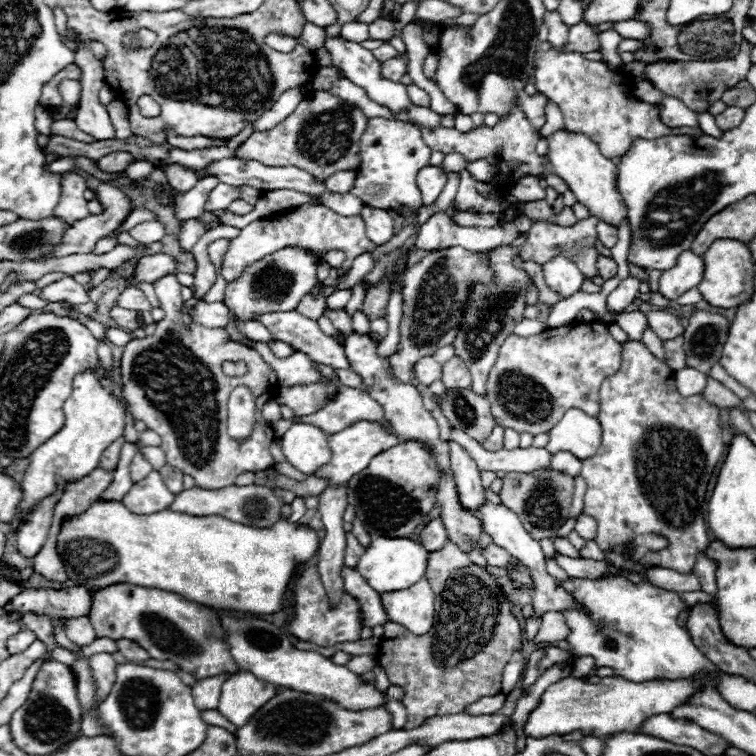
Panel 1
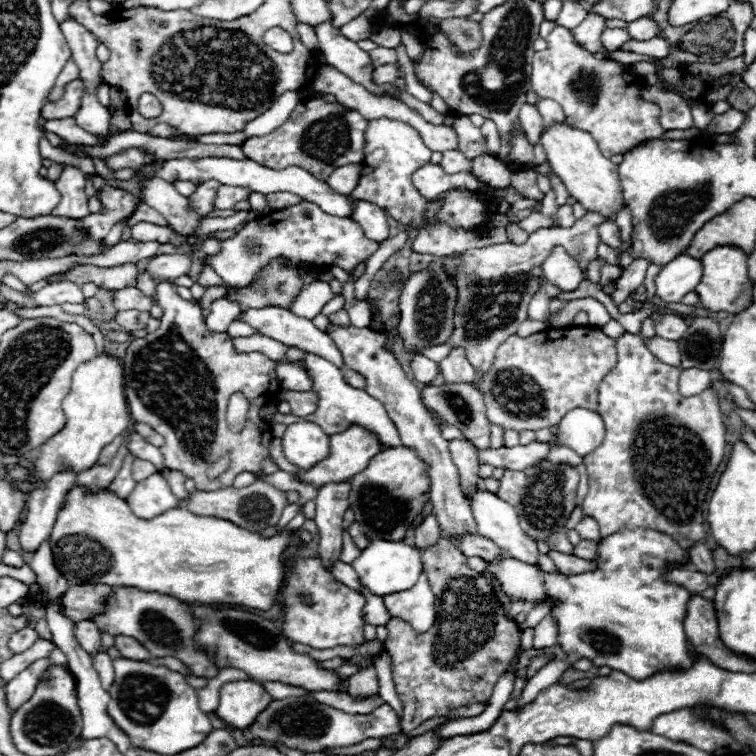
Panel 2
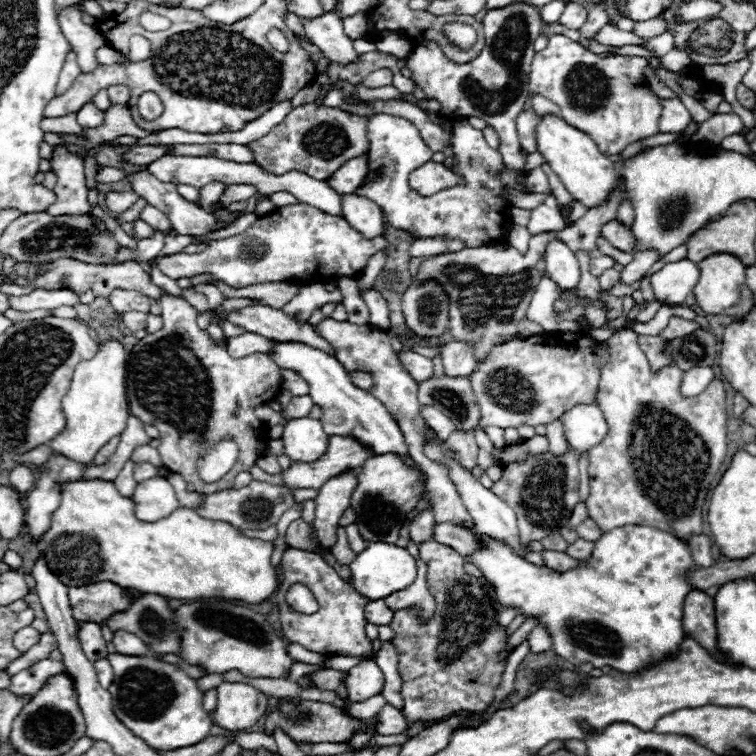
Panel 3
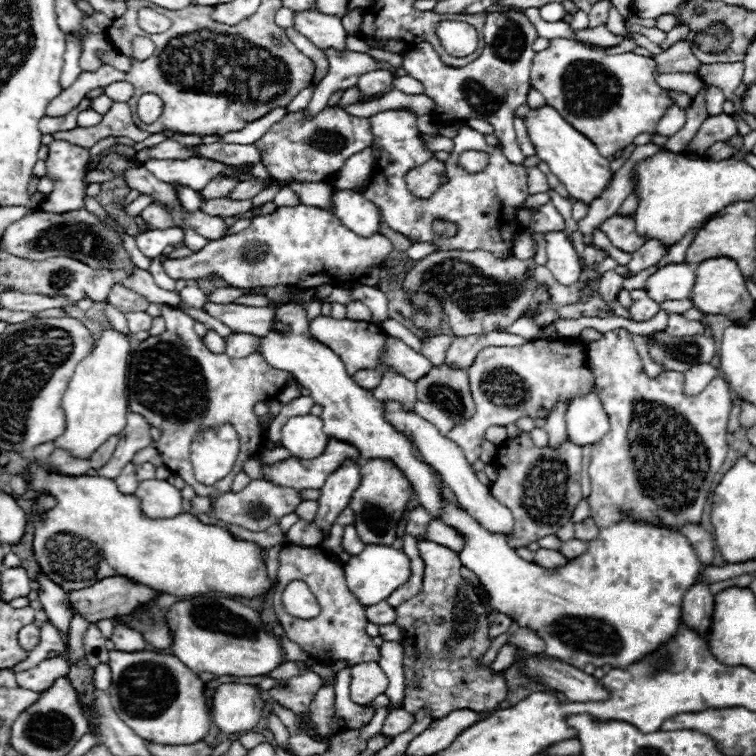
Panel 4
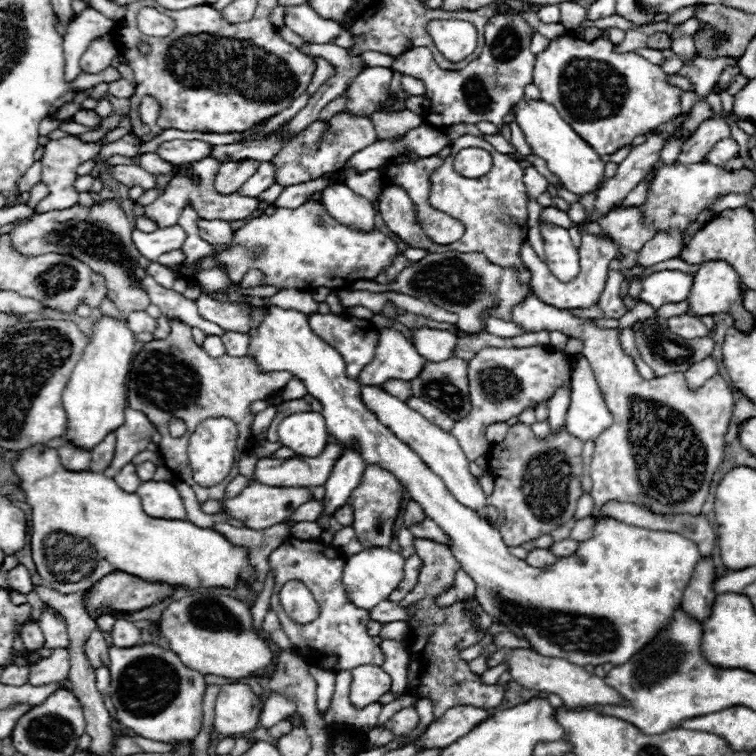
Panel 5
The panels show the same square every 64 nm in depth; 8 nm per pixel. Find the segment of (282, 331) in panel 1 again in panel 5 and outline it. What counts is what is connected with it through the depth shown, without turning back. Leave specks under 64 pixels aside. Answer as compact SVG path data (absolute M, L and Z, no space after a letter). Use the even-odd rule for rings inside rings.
M200 294L196 300L198 314L210 322L216 322L220 328L228 330L240 330L248 332L262 320L262 310L256 310L252 316L248 314L244 304L232 304L232 302L218 302L206 294Z

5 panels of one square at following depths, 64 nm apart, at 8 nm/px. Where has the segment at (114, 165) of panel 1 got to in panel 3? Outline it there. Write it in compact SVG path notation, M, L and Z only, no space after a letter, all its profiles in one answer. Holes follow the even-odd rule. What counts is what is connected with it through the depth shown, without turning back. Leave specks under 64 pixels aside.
M134 146L126 154L122 154L122 160L134 166L148 166L150 162L166 154L168 154L168 146Z

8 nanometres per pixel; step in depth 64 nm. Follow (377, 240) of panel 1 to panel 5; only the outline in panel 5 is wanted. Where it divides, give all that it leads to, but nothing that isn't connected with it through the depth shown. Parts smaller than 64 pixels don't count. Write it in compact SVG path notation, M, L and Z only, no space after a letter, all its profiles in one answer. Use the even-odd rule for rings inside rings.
M330 184L322 192L322 204L336 218L336 222L362 228L362 230L372 230L374 228L374 204L368 202L366 198L354 194L348 186L344 184Z

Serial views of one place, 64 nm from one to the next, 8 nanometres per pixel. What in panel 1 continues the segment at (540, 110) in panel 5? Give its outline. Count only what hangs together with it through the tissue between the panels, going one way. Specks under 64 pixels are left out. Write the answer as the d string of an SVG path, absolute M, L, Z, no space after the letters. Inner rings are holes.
M558 130L550 136L546 136L546 142L548 142L546 158L550 160L554 174L560 176L568 184L570 192L574 192L578 202L584 204L592 216L598 216L600 220L604 220L612 226L618 226L620 220L626 218L628 208L624 204L622 194L618 192L616 164L612 160L604 158L600 154L598 146L586 134Z

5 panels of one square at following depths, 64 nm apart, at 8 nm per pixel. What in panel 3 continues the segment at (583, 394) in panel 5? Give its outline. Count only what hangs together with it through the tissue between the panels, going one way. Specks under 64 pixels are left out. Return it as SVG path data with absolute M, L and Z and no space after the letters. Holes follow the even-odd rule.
M598 402L576 404L562 416L562 424L568 444L578 452L588 452L594 448L608 432L608 424Z

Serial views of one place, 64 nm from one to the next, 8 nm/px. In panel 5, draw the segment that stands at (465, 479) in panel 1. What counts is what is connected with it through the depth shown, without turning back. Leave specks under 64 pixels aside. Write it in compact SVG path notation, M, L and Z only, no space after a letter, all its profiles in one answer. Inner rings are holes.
M539 346L526 348L484 348L468 362L470 378L470 402L472 410L466 418L458 420L452 428L452 436L458 440L468 460L480 458L488 450L484 436L486 426L494 422L506 422L518 416L524 408L550 400L558 386L571 388L572 358L574 356L549 349L549 354Z

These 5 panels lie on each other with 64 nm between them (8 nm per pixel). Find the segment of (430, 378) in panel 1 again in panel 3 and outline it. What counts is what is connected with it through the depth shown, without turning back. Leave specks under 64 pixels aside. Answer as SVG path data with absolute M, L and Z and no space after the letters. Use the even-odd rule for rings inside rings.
M400 350L398 358L400 358L400 364L404 366L404 370L408 370L408 374L412 374L412 378L416 378L416 382L428 380L434 372L432 360L424 358L412 350Z

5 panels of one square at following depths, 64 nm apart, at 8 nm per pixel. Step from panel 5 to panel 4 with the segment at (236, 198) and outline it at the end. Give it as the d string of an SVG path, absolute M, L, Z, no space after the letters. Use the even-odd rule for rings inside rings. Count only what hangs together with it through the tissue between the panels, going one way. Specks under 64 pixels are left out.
M202 198L200 210L208 216L224 216L224 218L242 216L252 210L252 200L230 200L230 198L206 200L206 198ZM156 202L150 204L150 206L146 206L140 216L144 218L144 222L148 222L150 228L160 228L160 230L164 230L164 228L168 228L168 226L174 226L174 220L172 220L170 210L164 208L164 206L160 206L160 204L156 204Z

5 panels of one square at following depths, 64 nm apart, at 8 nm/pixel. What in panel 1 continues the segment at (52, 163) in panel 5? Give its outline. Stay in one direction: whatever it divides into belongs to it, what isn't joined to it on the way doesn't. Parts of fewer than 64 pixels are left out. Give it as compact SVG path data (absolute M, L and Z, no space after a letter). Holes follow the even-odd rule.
M66 172L62 176L62 198L56 206L56 216L62 218L64 222L68 222L70 226L76 220L82 220L86 216L90 216L86 204L88 200L84 198L84 190L86 190L86 180L76 174L76 172Z

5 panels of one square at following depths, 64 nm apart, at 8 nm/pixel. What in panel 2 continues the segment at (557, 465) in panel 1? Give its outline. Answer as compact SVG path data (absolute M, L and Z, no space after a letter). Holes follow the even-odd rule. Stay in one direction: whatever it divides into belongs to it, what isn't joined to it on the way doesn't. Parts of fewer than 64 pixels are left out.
M564 444L552 446L552 448L550 448L550 454L548 454L548 460L554 462L554 464L568 462L568 464L572 464L572 466L578 466L578 464L582 462L582 458L580 458L574 450L570 450L568 446L564 446Z

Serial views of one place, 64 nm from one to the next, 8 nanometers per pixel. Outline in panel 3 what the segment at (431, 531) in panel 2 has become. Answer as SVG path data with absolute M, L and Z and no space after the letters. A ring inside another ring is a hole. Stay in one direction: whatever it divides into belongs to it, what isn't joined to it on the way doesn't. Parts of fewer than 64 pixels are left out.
M422 510L422 512L418 512L418 514L414 516L414 520L410 522L410 538L412 538L414 542L418 542L418 544L432 540L434 524L436 524L436 520L434 520L432 510Z

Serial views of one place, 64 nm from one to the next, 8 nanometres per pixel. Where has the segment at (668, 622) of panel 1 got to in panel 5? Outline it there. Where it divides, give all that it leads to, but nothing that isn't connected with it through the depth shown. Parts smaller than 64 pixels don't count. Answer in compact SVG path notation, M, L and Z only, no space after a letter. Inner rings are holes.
M264 306L264 310L266 314L260 326L248 332L248 336L252 338L248 356L252 356L264 371L289 371L302 380L306 384L308 394L323 406L321 414L328 434L338 442L356 442L362 450L362 458L368 464L382 466L402 482L408 496L414 502L420 502L426 518L434 520L438 526L442 526L444 534L448 534L452 542L450 546L452 554L458 558L462 570L476 584L474 598L482 606L482 610L490 618L498 618L498 622L504 622L508 632L516 634L518 638L526 638L534 652L542 656L564 658L576 666L586 666L586 664L598 666L604 662L616 666L628 662L638 650L642 650L658 634L658 630L662 630L670 622L676 606L682 602L684 588L688 586L692 570L700 558L698 546L692 540L674 532L654 532L654 530L636 528L606 518L596 524L596 532L592 538L578 544L578 550L572 556L562 556L548 568L528 566L524 560L508 554L508 548L502 542L500 532L494 530L486 520L482 520L474 510L462 506L444 486L444 482L436 474L432 474L432 470L414 454L414 450L406 442L398 440L360 402L358 382L346 376L346 366L342 356L312 332L302 312L284 310L278 306Z

